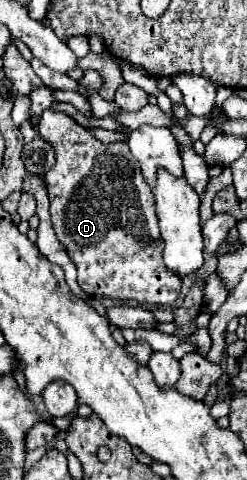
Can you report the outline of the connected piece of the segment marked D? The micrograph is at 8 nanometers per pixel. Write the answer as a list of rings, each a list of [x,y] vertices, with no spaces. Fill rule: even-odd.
[[[55,109],[43,111],[39,135],[55,149],[55,165],[45,173],[45,187],[51,199],[51,223],[57,239],[65,245],[77,267],[79,287],[91,297],[137,301],[139,305],[175,305],[181,293],[181,279],[163,263],[163,239],[159,235],[155,201],[127,143],[117,141],[105,145],[73,117]]]

